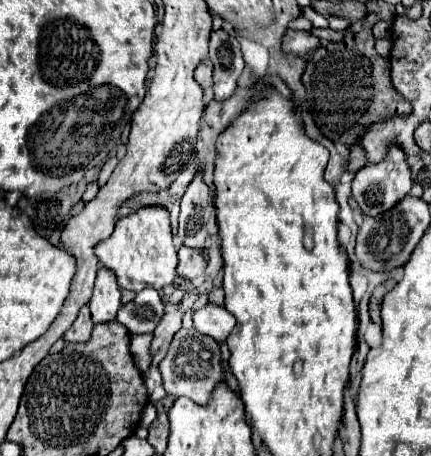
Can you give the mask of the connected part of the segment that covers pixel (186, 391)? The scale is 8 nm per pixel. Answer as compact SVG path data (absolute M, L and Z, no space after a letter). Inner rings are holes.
M179 329L171 341L171 347L165 359L159 363L159 371L163 377L163 387L169 395L175 397L189 397L191 401L205 405L213 387L221 381L221 353L219 343L209 339L209 335L199 335L199 331Z

